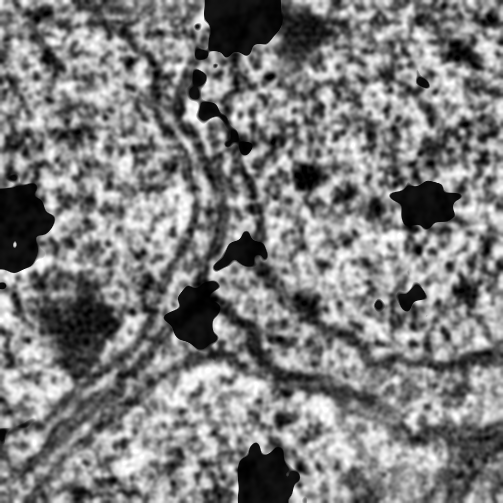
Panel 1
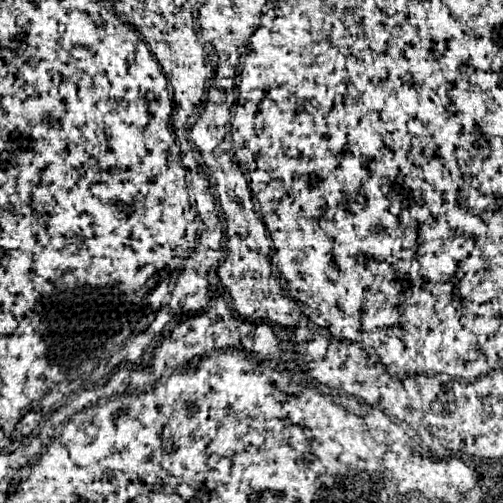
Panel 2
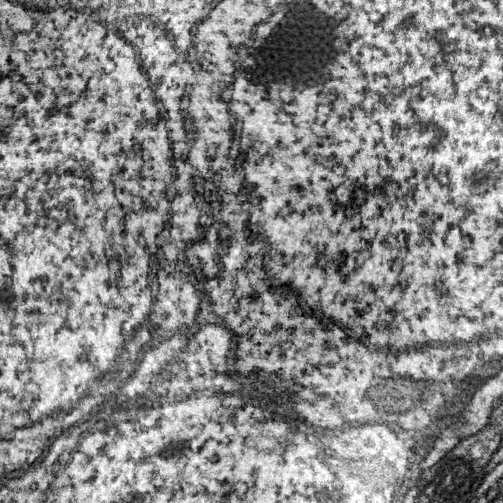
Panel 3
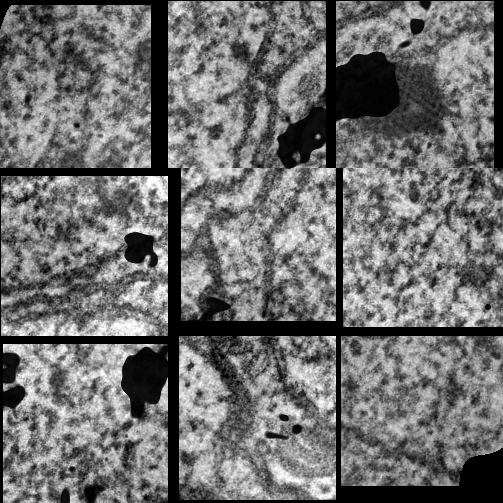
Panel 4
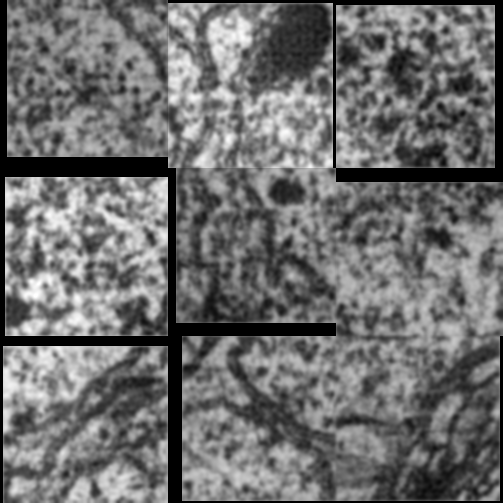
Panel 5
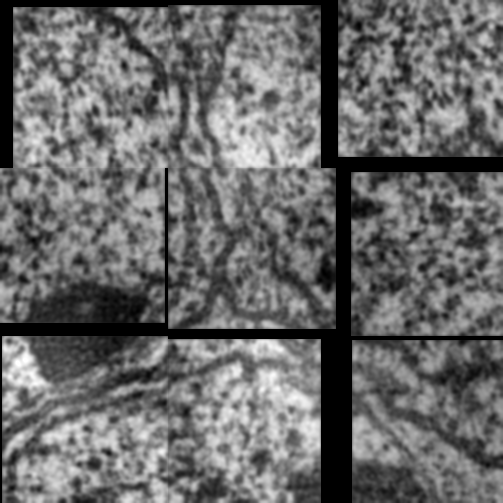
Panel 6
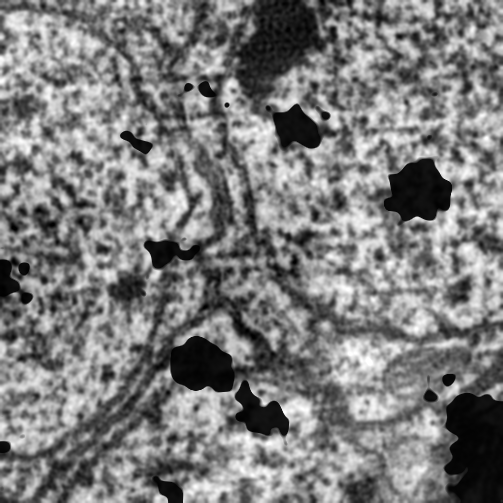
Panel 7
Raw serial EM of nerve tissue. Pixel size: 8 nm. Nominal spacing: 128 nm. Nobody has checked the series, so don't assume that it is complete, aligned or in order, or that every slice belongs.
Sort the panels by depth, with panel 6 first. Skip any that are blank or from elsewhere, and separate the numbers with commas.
6, 2, 1, 4, 7, 3, 5

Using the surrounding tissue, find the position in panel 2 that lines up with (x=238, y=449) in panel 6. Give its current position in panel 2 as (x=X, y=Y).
(x=242, y=450)

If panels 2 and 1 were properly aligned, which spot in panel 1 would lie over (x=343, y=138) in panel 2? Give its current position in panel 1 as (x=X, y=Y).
(x=340, y=134)

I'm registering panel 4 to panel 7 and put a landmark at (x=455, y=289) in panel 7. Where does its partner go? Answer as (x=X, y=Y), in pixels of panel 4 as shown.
(x=386, y=387)

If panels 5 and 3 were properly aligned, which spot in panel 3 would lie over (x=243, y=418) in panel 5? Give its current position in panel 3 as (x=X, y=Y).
(x=227, y=414)

